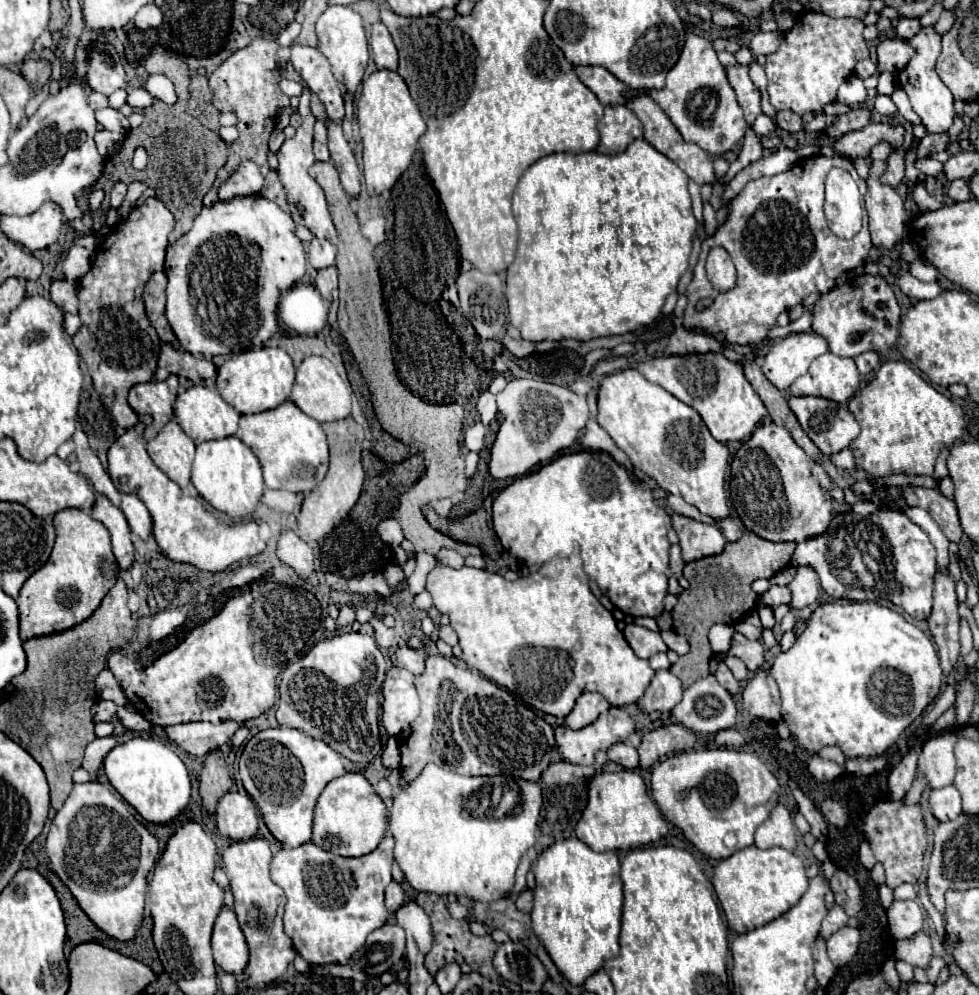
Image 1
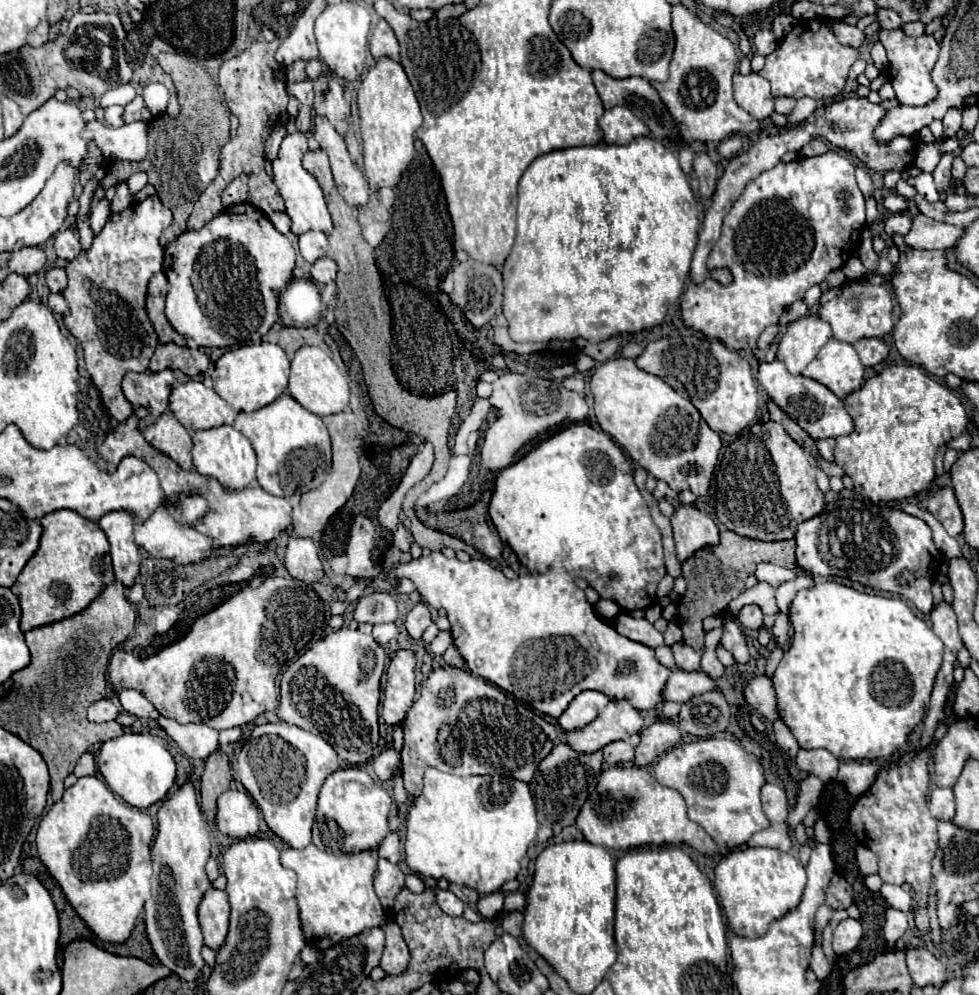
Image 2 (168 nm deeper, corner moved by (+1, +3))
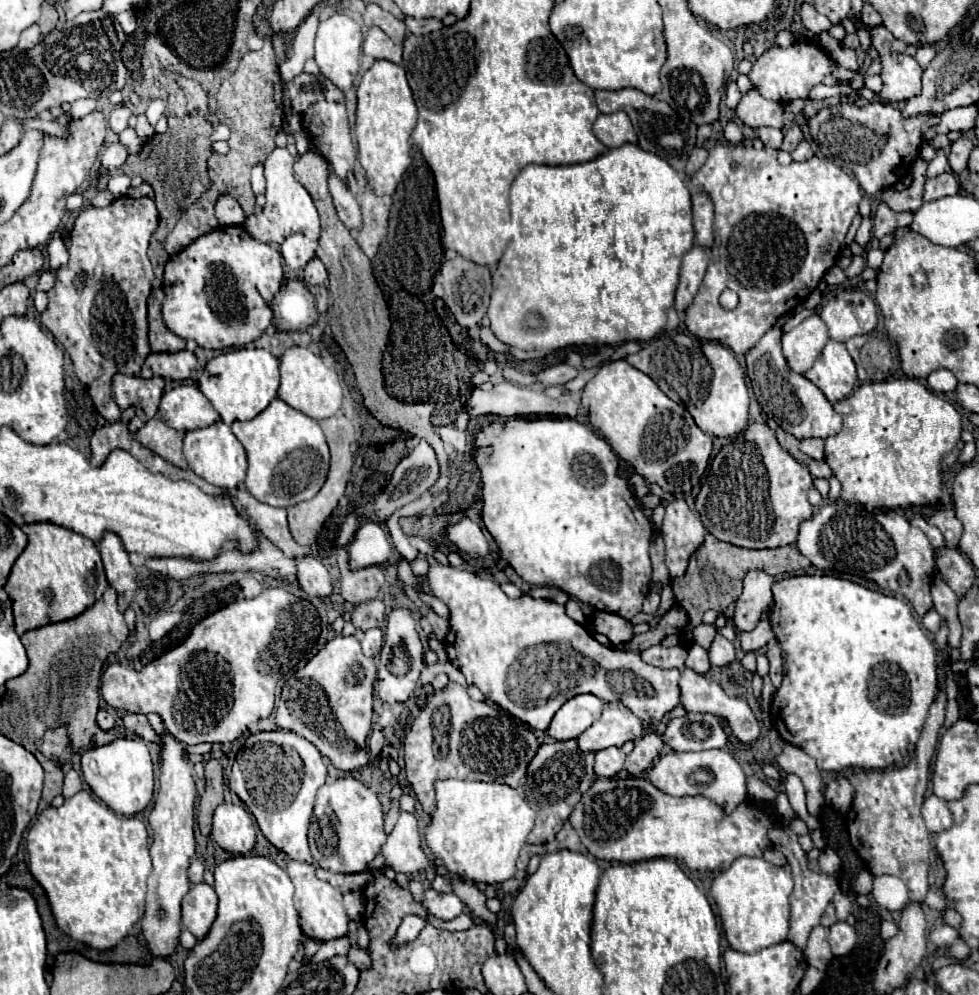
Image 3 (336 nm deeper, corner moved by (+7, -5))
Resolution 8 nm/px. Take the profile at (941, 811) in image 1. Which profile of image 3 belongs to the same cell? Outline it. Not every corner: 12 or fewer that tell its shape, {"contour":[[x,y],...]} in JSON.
{"contour":[[933,796],[923,804],[923,818],[931,834],[953,824],[947,802]]}

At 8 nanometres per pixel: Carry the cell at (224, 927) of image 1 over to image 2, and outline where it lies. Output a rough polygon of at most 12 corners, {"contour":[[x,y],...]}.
{"contour":[[207,890],[199,906],[205,946],[221,950],[229,934],[229,900]]}

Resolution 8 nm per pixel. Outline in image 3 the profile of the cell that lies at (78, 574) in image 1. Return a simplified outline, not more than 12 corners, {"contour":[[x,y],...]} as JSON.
{"contour":[[49,522],[3,586],[15,630],[79,616],[109,586],[97,546]]}

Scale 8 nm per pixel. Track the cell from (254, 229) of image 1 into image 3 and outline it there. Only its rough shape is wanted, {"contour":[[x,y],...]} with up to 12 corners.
{"contour":[[221,226],[167,262],[162,318],[201,348],[271,324],[281,254]]}

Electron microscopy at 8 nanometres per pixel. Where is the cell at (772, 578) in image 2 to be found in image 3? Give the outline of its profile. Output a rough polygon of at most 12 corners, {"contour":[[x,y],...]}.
{"contour":[[747,572],[735,602],[737,630],[753,630],[773,604],[775,578]]}

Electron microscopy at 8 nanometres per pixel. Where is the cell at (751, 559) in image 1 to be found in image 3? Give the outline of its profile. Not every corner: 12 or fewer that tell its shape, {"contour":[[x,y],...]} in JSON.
{"contour":[[707,532],[685,576],[671,582],[689,614],[725,612],[749,570],[771,576],[811,566],[793,544],[747,550]]}

